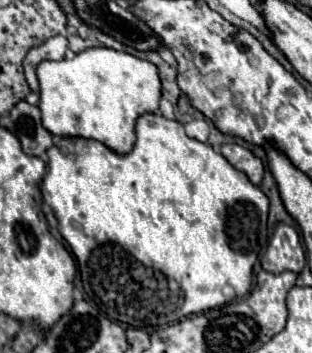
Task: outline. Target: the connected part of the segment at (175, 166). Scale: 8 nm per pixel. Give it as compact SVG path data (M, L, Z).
M142 114L136 120L136 144L128 154L116 154L98 140L54 136L54 144L52 148L46 150L46 156L48 156L48 172L44 176L44 186L42 186L46 202L50 204L50 208L58 218L58 230L62 238L70 244L70 250L78 260L78 270L86 294L94 298L94 302L100 306L100 310L106 316L114 316L114 320L124 322L132 328L142 328L142 326L162 328L166 324L182 320L184 316L222 306L234 298L242 298L244 294L248 294L252 284L252 266L260 250L268 244L268 232L266 232L268 198L258 186L254 186L248 180L244 172L238 172L222 154L214 154L210 144L202 144L194 138L188 138L184 126L178 120L170 120L160 114Z

